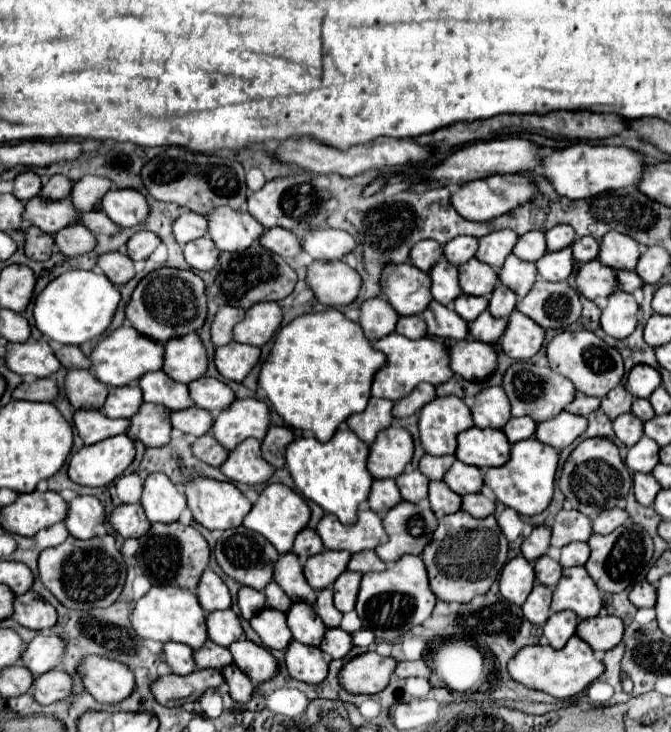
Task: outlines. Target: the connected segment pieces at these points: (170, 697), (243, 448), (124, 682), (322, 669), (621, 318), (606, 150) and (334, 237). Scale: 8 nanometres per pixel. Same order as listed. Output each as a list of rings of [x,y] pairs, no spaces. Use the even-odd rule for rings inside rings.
[[[199,669],[191,675],[167,675],[151,685],[157,703],[165,707],[179,707],[185,701],[199,701],[207,689],[217,689],[225,683],[221,671],[215,669]]]
[[[247,439],[229,453],[225,465],[221,465],[221,471],[231,481],[255,485],[255,483],[267,483],[273,477],[275,467],[263,459],[261,441]]]
[[[87,657],[77,669],[85,689],[99,703],[121,703],[135,689],[135,677],[127,665],[113,659]]]
[[[291,641],[291,645],[285,651],[287,671],[293,679],[303,683],[321,683],[327,677],[329,665],[323,657],[323,651],[319,647],[301,645],[299,641]]]
[[[617,289],[609,297],[609,305],[601,315],[601,327],[609,337],[627,339],[637,329],[639,305],[633,295]]]
[[[575,143],[559,153],[547,155],[541,163],[541,175],[551,179],[559,195],[567,199],[587,199],[609,189],[621,189],[639,185],[643,171],[647,167],[645,155],[629,147],[609,147],[609,145],[587,145]]]
[[[313,229],[303,237],[303,249],[321,261],[337,261],[357,247],[357,239],[341,229]]]

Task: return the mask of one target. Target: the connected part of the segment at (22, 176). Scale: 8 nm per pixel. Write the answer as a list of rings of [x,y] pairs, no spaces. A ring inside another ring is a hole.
[[[23,171],[15,177],[15,187],[13,187],[13,195],[19,201],[29,201],[35,195],[39,195],[41,191],[41,177],[33,171]]]

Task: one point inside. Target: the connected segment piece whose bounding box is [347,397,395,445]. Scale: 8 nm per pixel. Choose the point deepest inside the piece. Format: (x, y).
(379, 414)

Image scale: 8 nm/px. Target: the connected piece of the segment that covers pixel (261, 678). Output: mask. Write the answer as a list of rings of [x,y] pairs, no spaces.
[[[235,641],[229,647],[237,667],[255,683],[265,683],[279,673],[277,659],[269,653],[269,649],[255,645],[253,641]]]

